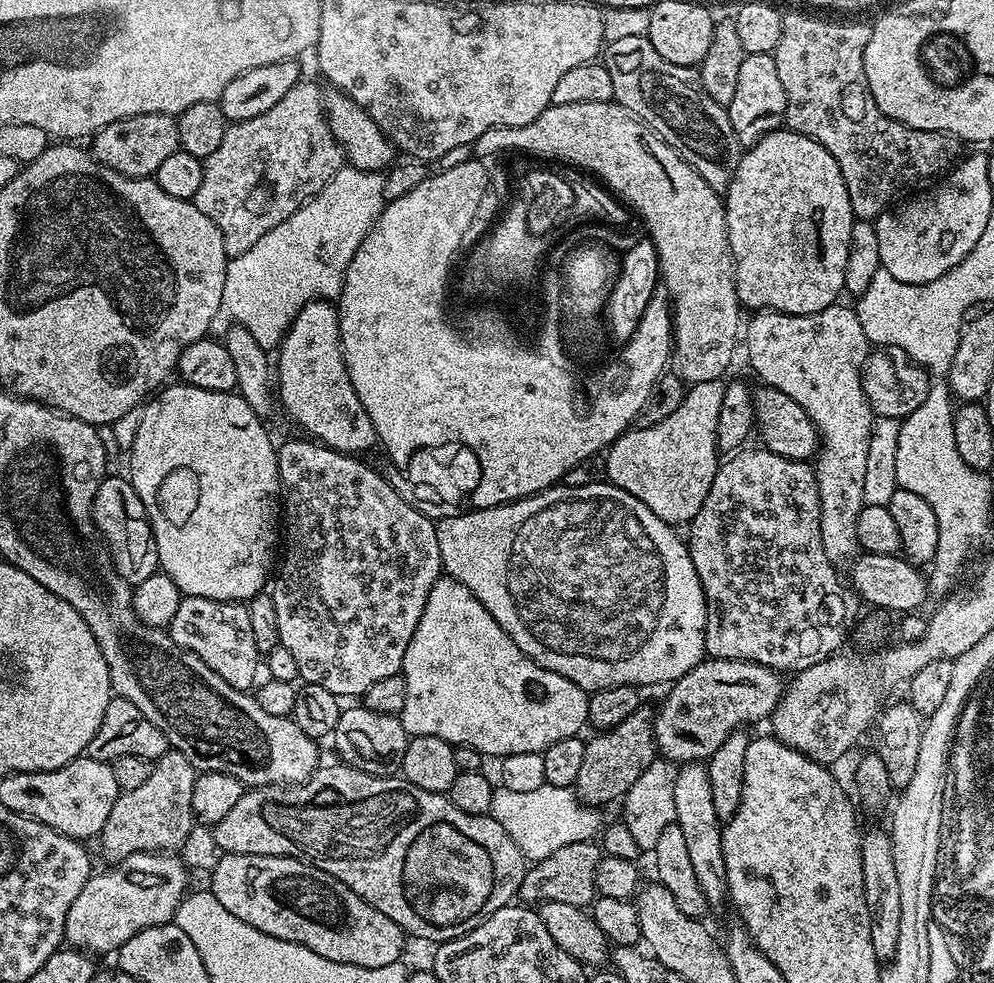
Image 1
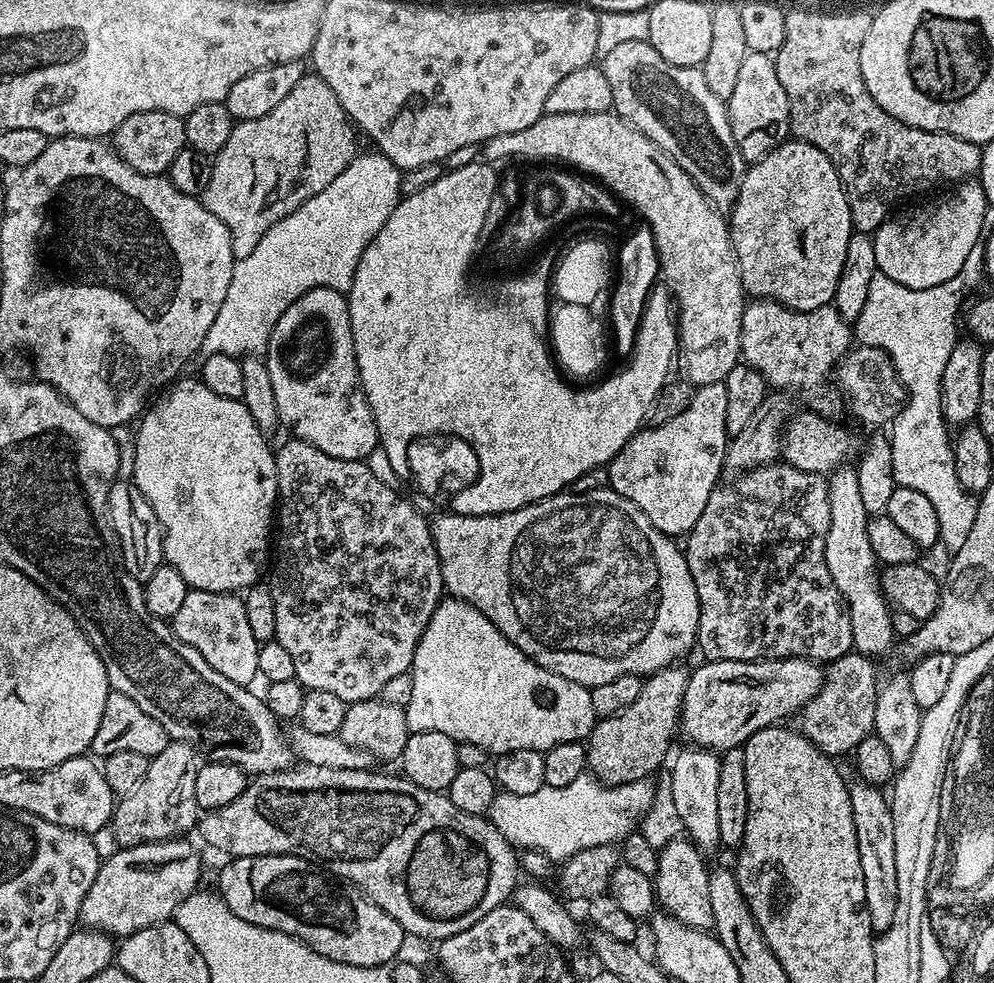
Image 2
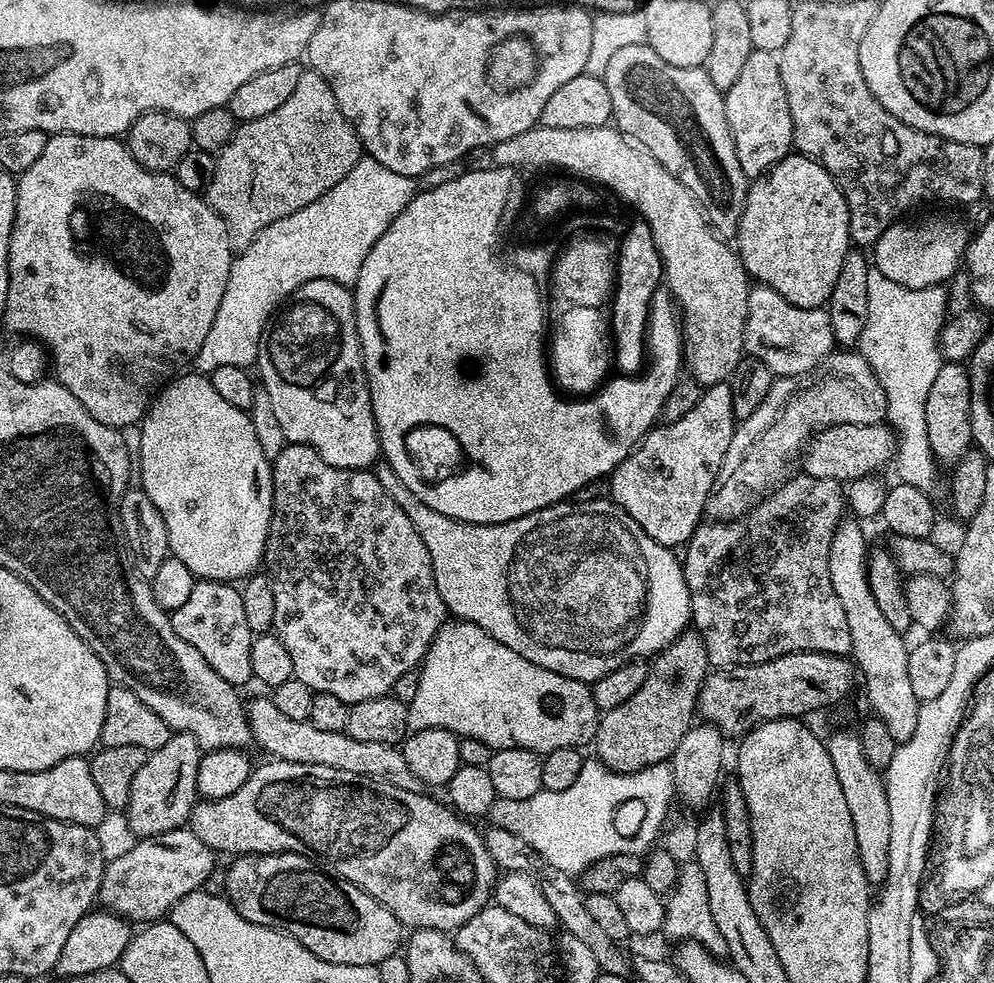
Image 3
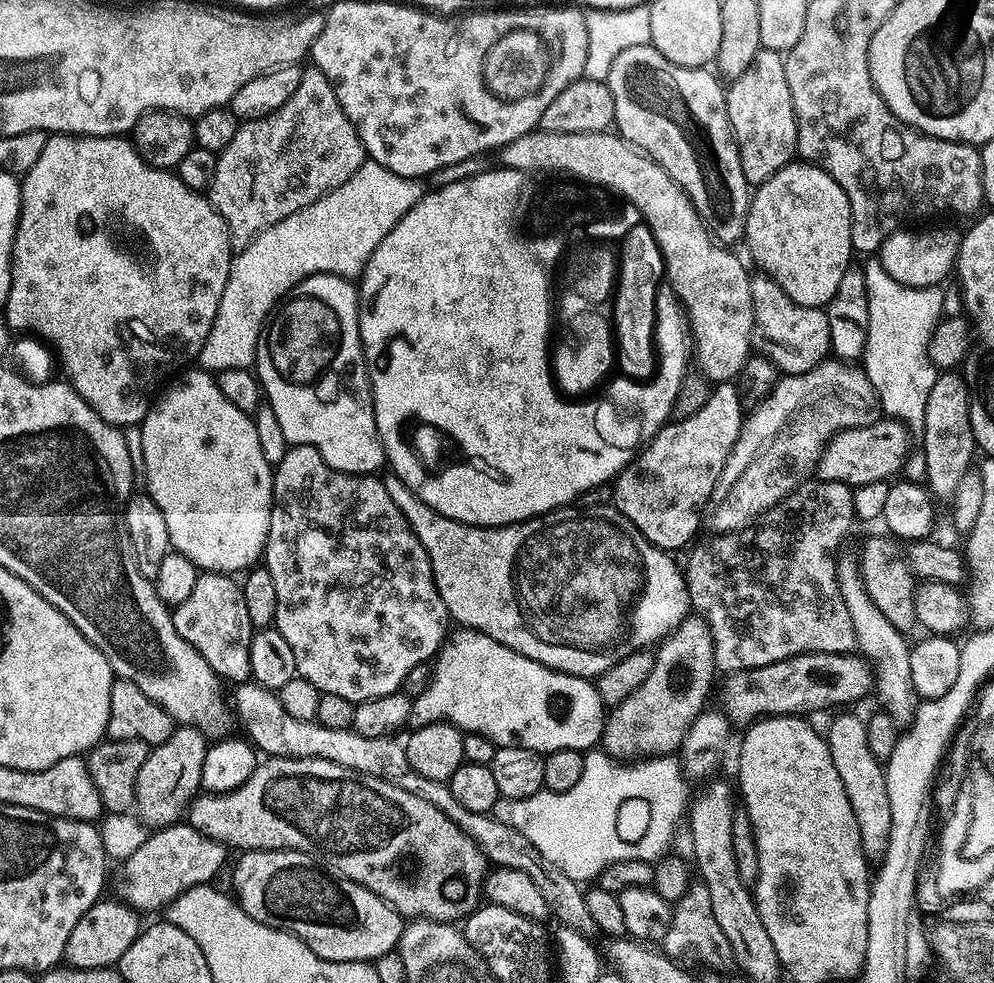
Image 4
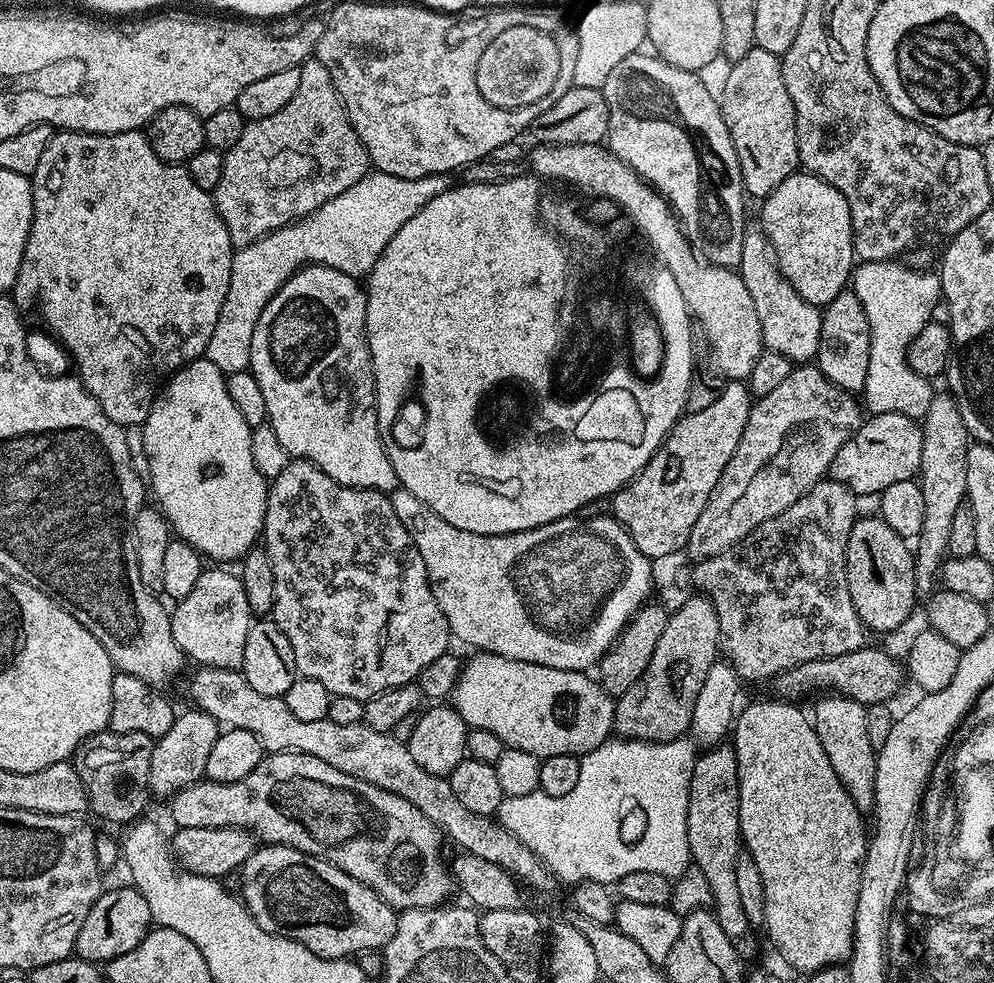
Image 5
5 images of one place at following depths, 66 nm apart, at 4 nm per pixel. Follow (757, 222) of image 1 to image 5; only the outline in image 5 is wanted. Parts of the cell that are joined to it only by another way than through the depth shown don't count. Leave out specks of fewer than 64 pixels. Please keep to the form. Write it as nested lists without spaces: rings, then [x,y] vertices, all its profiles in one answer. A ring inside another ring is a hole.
[[[797,170],[790,178],[783,180],[771,194],[763,197],[762,204],[764,209],[760,212],[759,223],[768,238],[770,251],[780,268],[780,275],[786,278],[786,282],[790,282],[790,286],[794,286],[794,290],[798,290],[802,299],[811,304],[823,306],[838,298],[838,294],[849,287],[850,277],[854,272],[852,219],[847,198],[822,178]]]

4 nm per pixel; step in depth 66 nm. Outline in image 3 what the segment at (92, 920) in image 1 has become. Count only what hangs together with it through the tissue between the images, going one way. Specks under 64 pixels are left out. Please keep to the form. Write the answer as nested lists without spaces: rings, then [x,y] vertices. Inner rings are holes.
[[[187,826],[140,838],[135,843],[133,848],[105,863],[98,897],[107,911],[129,922],[163,921],[186,894],[203,889],[208,875],[218,864],[217,853]]]

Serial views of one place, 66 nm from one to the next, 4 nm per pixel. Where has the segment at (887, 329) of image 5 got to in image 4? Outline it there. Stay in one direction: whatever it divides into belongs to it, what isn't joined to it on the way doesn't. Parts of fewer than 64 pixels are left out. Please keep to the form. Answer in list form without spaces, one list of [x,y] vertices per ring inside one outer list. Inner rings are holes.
[[[879,262],[863,265],[862,271],[866,278],[870,306],[870,322],[862,357],[862,370],[868,376],[870,386],[874,386],[876,396],[880,400],[881,413],[885,417],[899,420],[901,424],[912,430],[923,429],[926,398],[930,398],[930,386],[934,386],[938,375],[938,369],[928,360],[928,343],[930,334],[945,315],[943,292],[945,289],[940,286],[934,288],[906,286],[892,278]]]

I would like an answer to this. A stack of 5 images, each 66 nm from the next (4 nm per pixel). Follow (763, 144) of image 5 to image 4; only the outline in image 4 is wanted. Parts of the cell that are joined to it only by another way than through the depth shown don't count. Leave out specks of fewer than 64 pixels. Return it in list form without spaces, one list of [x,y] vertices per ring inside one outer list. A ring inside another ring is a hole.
[[[761,48],[750,62],[746,74],[727,85],[728,121],[736,149],[740,152],[742,174],[750,186],[759,186],[790,163],[796,151],[796,115],[790,98],[790,86],[786,86],[784,56]]]

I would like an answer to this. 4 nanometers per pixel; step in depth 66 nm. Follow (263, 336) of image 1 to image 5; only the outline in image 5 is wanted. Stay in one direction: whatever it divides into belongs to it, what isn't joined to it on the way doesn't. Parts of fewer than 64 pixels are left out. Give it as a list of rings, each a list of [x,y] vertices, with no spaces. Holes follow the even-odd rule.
[[[375,170],[369,171],[350,190],[342,190],[338,198],[330,198],[318,210],[311,212],[309,216],[303,216],[284,228],[274,230],[266,234],[262,239],[247,244],[239,249],[232,257],[232,269],[230,270],[230,290],[226,290],[226,302],[222,302],[222,314],[218,314],[218,322],[214,325],[214,334],[210,334],[210,342],[206,346],[204,356],[222,373],[243,372],[250,365],[250,346],[254,338],[254,326],[258,326],[258,318],[262,310],[274,298],[278,289],[301,268],[310,264],[325,264],[334,270],[342,270],[342,274],[350,274],[357,278],[367,278],[374,270],[382,250],[430,202],[430,198],[438,198],[438,194],[445,192],[450,186],[447,175],[423,176],[422,178],[398,178],[394,174],[386,174]]]

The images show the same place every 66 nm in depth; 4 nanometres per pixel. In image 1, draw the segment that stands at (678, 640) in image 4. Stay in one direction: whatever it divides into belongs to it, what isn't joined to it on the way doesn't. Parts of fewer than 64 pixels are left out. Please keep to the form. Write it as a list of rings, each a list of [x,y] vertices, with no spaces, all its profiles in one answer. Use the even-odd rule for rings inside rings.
[[[642,706],[634,714],[622,718],[618,726],[597,731],[596,737],[587,741],[582,770],[574,785],[574,791],[583,803],[601,806],[611,800],[619,801],[634,786],[634,782],[638,782],[642,770],[646,770],[646,766],[657,759],[656,739],[652,733],[653,716],[651,707],[648,709],[648,706]]]

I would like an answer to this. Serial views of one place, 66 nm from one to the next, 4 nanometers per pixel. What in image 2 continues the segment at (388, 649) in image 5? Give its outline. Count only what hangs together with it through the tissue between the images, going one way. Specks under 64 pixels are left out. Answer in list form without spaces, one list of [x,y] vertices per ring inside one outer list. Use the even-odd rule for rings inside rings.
[[[288,438],[281,448],[275,449],[275,453],[278,531],[274,536],[274,563],[271,565],[272,580],[270,579],[270,587],[274,594],[275,640],[289,652],[290,659],[294,661],[296,681],[305,690],[330,690],[330,694],[338,694],[338,698],[342,698],[348,704],[379,697],[390,678],[411,669],[414,650],[446,592],[429,517],[417,510],[411,499],[403,500],[397,489],[386,486],[381,480],[374,478],[363,459],[334,458],[330,454],[322,454],[318,446],[310,446],[310,442],[302,442],[295,438]]]

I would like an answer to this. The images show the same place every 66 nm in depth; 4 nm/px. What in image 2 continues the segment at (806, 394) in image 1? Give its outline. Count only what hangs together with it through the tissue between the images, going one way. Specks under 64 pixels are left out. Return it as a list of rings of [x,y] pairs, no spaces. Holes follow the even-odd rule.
[[[753,299],[745,303],[740,331],[743,363],[754,366],[773,389],[785,393],[812,392],[827,382],[854,344],[854,328],[832,304],[799,312],[775,300]],[[841,466],[827,477],[827,481],[830,494],[830,530],[826,530],[826,570],[830,570],[830,578],[834,578],[834,586],[838,586],[844,604],[848,607],[853,649],[864,656],[879,658],[894,644],[893,609],[880,591],[878,561],[870,546],[868,533],[870,515],[861,499],[857,469]]]

